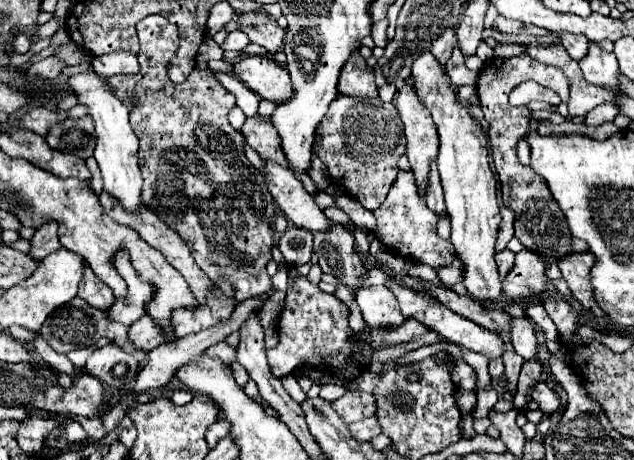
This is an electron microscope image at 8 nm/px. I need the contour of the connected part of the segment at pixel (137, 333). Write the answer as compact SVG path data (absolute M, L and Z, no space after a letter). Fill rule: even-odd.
M143 315L139 321L135 321L129 327L127 335L129 335L133 347L137 351L145 351L145 353L149 353L153 347L157 347L157 345L163 343L163 337L159 337L159 329L155 329L151 325L151 319L147 315Z

